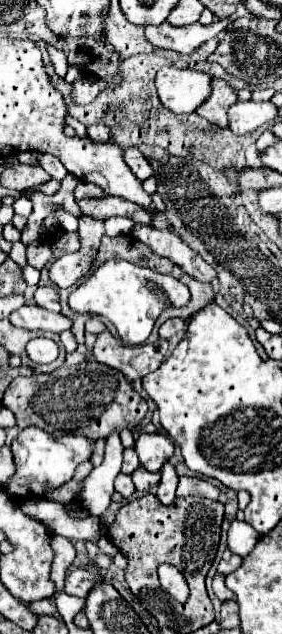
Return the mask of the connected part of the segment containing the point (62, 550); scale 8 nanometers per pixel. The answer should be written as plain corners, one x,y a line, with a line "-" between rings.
57,535
51,536
51,546
54,551
51,582
55,584
55,590
61,592
63,590
63,582
65,582
65,572
67,572
69,564
75,560
75,548
73,548
71,540

